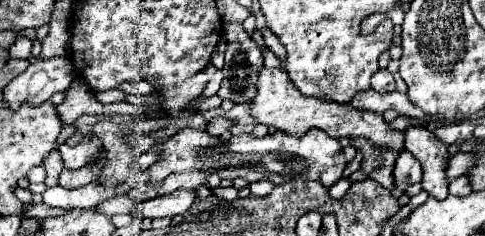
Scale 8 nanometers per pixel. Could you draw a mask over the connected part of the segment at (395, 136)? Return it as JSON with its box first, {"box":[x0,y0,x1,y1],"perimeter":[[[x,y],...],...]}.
{"box":[250,67,404,151],"perimeter":[[[264,67],[258,73],[256,95],[250,101],[250,115],[254,117],[256,123],[268,125],[268,127],[272,125],[274,129],[286,131],[290,135],[302,135],[310,127],[318,127],[336,139],[338,137],[366,137],[372,143],[388,145],[398,151],[402,151],[402,145],[404,145],[404,133],[390,129],[380,113],[368,113],[368,111],[360,111],[354,107],[334,103],[334,101],[306,97],[290,83],[290,79],[286,79],[286,71],[282,71],[282,69],[266,69]]]}

